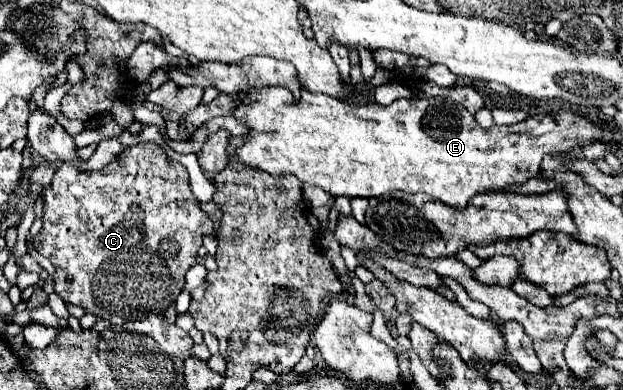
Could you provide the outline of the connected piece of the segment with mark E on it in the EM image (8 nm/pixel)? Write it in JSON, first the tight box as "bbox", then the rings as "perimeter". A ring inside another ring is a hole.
{"bbox":[234,87,602,211],"perimeter":[[[264,87],[262,91],[248,91],[242,95],[242,103],[234,111],[234,117],[250,127],[244,145],[236,151],[236,155],[250,167],[264,169],[270,175],[296,175],[300,181],[320,185],[332,195],[380,197],[390,191],[426,193],[456,211],[462,211],[478,193],[490,193],[496,189],[504,191],[510,185],[524,185],[528,179],[538,177],[544,155],[558,155],[572,151],[574,147],[602,141],[602,129],[598,125],[568,109],[528,117],[514,125],[492,125],[490,129],[482,129],[474,115],[450,97],[396,99],[392,105],[382,107],[376,103],[346,103],[306,89],[302,89],[300,99],[292,99],[290,91],[282,87]]]}

